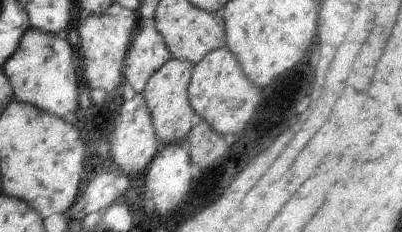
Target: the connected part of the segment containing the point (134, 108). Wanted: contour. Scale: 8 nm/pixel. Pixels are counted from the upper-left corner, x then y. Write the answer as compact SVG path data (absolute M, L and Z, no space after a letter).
M143 94L134 96L127 102L120 102L120 122L109 136L111 141L110 154L116 168L126 177L139 177L146 172L150 162L158 155L161 147L160 138L153 124L153 115Z

